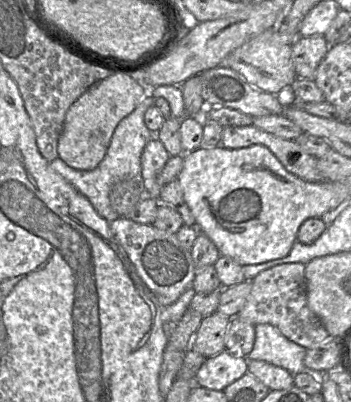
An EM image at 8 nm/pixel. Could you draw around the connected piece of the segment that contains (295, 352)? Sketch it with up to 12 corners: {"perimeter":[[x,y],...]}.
{"perimeter":[[270,324],[255,325],[247,360],[262,360],[296,375],[307,349]]}

